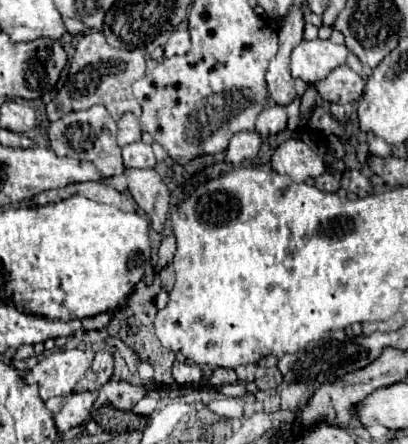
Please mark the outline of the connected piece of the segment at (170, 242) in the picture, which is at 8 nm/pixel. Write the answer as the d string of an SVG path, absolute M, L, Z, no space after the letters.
M170 234L170 236L164 236L164 238L162 238L162 244L160 244L160 250L158 250L158 256L160 256L160 260L158 260L158 266L156 266L156 270L160 270L162 266L166 266L168 262L172 262L172 256L174 256L174 252L176 252L176 238L174 238L174 234Z

